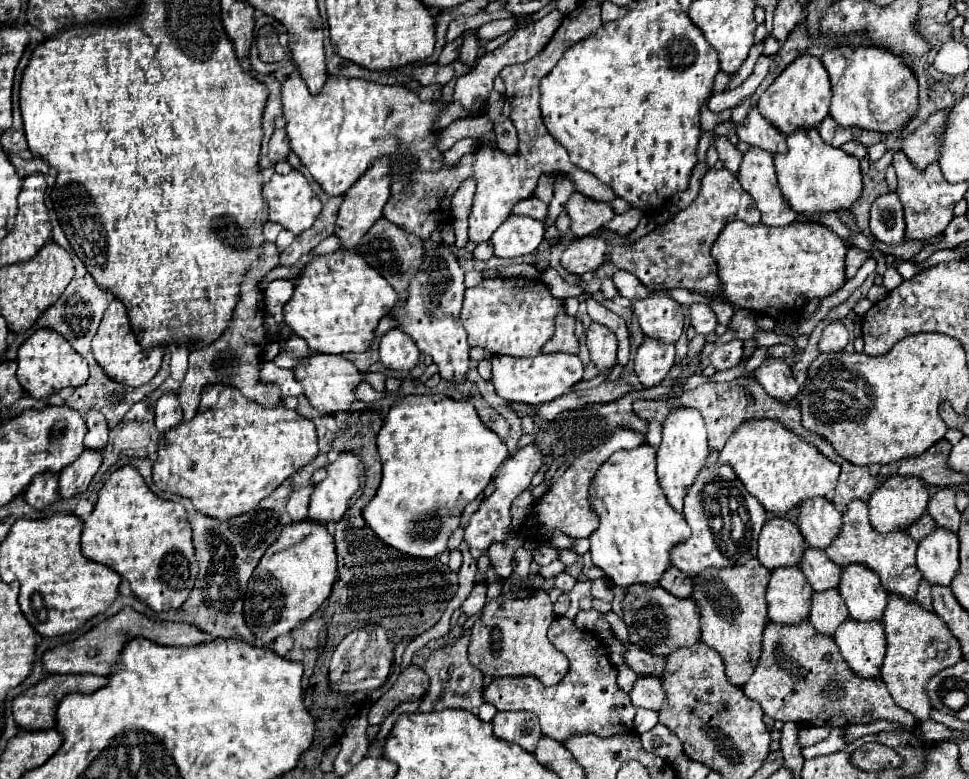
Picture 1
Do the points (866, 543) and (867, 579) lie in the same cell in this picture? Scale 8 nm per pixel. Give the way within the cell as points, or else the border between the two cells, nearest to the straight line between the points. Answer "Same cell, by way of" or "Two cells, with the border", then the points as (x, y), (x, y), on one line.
Two cells, with the border (842, 567), (854, 563), (865, 564), (866, 567), (869, 567), (878, 574), (883, 588), (888, 593)

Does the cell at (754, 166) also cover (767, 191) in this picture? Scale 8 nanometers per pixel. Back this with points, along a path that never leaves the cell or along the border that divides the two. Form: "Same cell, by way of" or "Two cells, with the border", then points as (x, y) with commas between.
Same cell, by way of (761, 178)

